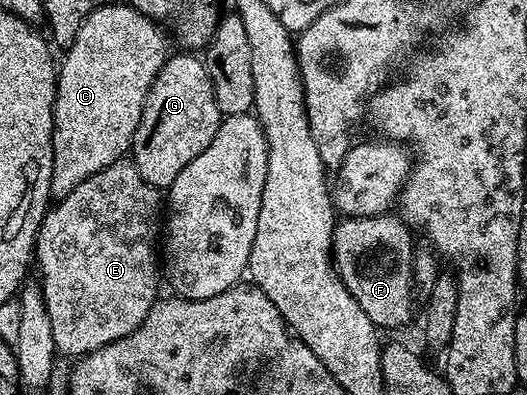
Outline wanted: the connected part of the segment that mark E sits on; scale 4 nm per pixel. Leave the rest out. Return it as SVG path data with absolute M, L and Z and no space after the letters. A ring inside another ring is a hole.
M127 158L105 166L105 170L93 174L93 178L85 178L85 182L81 182L81 186L77 186L77 190L70 192L64 200L55 200L48 207L47 214L43 217L38 232L35 233L33 264L36 269L39 267L37 283L45 298L45 310L49 312L49 323L53 326L53 342L55 343L56 353L63 355L64 352L67 356L73 356L72 358L80 358L105 347L106 344L112 344L114 340L120 340L139 328L160 295L159 280L161 284L161 272L157 267L157 240L155 244L155 231L158 228L160 231L160 189L154 188L149 182L145 182L145 178L141 178L141 174L135 169L134 163Z

